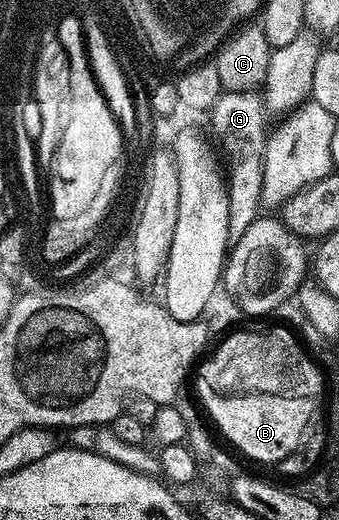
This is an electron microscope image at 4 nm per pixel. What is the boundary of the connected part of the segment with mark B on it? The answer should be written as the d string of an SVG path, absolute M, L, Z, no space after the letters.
M197 381L196 390L200 393L199 405L210 419L211 425L220 429L220 434L236 450L241 450L248 458L256 462L277 464L284 457L301 449L304 433L314 419L309 415L308 402L289 401L279 396L234 398L229 393L220 393L209 382Z

